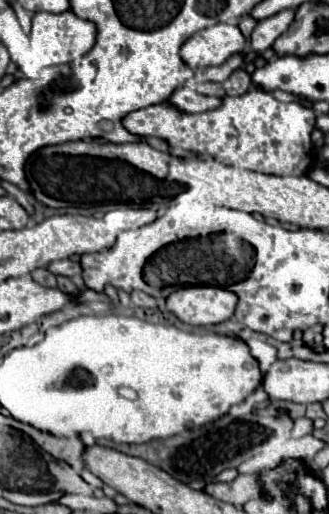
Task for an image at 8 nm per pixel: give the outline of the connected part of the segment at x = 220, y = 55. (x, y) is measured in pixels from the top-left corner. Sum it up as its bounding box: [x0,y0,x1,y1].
[180,23,244,69]

